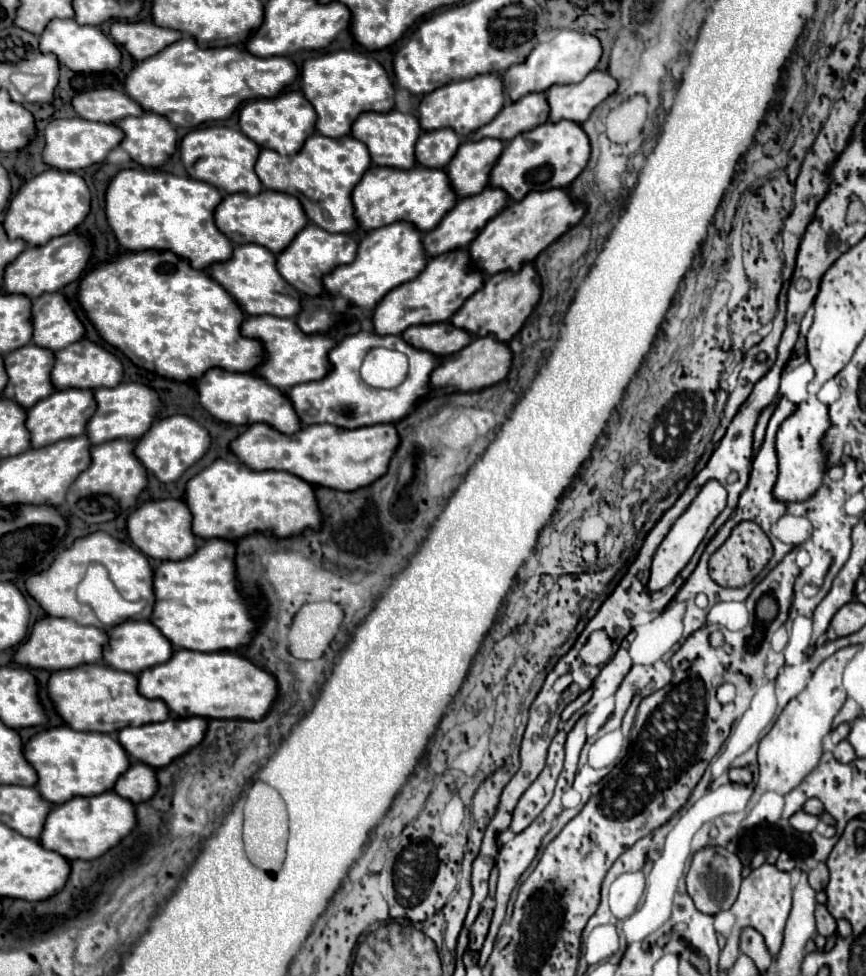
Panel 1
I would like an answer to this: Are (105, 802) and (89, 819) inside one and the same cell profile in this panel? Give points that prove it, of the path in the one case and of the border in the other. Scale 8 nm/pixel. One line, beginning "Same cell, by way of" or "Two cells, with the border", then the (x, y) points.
Same cell, by way of (97, 811)

